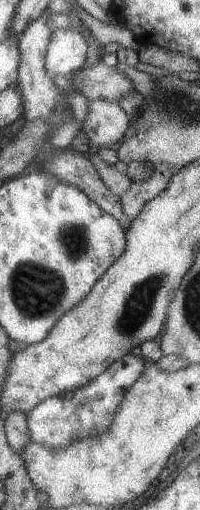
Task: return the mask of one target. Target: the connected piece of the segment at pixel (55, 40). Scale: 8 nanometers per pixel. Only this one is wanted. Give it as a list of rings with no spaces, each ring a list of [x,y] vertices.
[[[57,28],[52,31],[45,49],[44,65],[47,74],[70,77],[80,68],[87,58],[85,37],[69,28]]]

